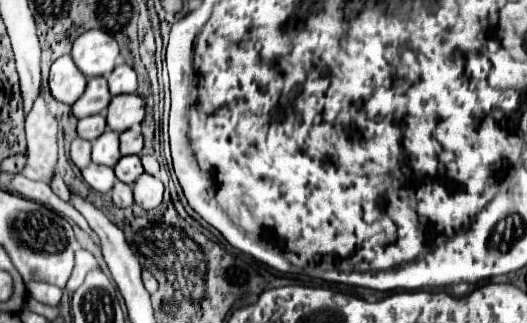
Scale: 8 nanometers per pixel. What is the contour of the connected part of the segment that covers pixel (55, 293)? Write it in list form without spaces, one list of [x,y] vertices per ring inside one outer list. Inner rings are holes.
[[[33,281],[33,283],[27,283],[27,291],[29,291],[29,295],[33,299],[37,299],[37,301],[41,301],[45,305],[51,305],[51,307],[59,305],[59,301],[61,301],[61,289],[55,287],[55,285],[35,283]]]

